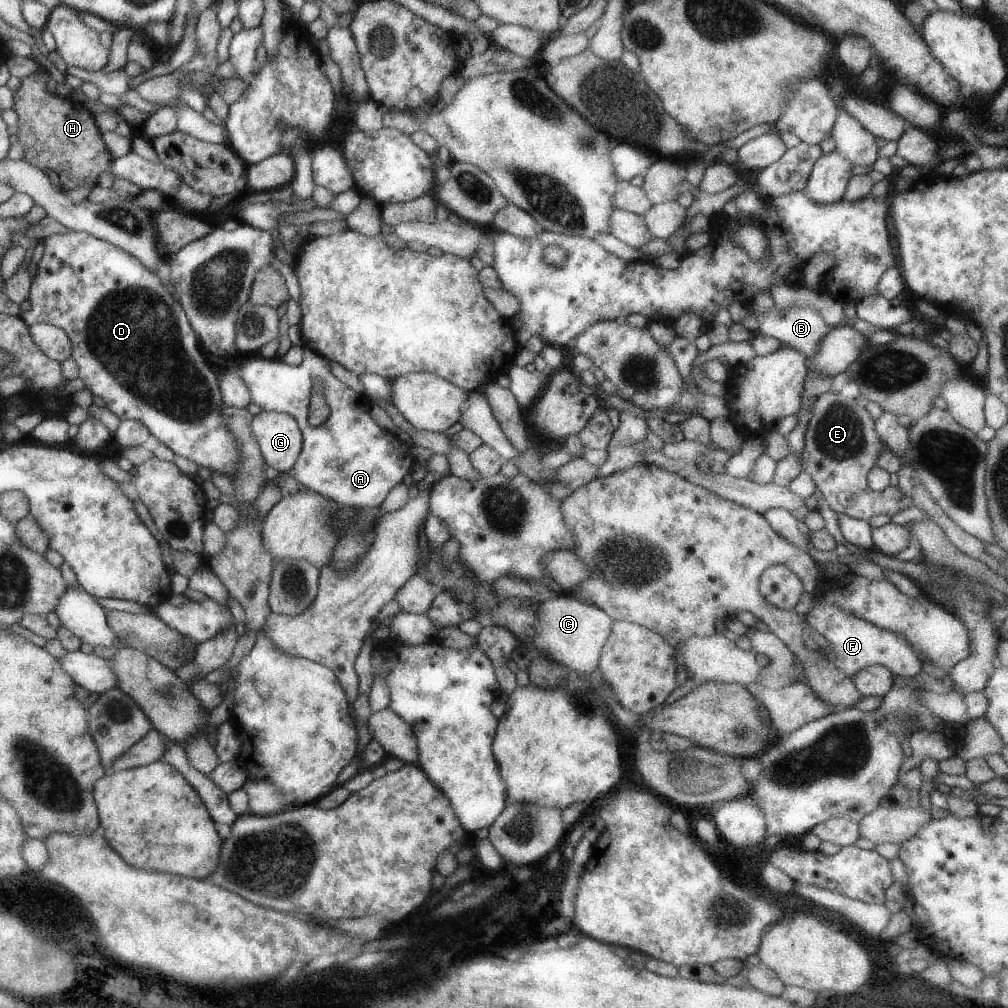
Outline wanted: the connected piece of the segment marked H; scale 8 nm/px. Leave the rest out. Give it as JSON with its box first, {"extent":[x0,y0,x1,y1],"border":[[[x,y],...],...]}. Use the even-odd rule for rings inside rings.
{"extent":[10,65,112,190],"border":[[[38,65],[33,74],[20,80],[18,89],[10,92],[13,96],[13,112],[18,117],[17,142],[24,149],[24,160],[28,164],[43,172],[55,172],[61,190],[77,187],[91,190],[97,185],[100,173],[110,172],[112,156],[103,143],[94,115],[81,102],[47,92],[48,76],[47,71]]]}

